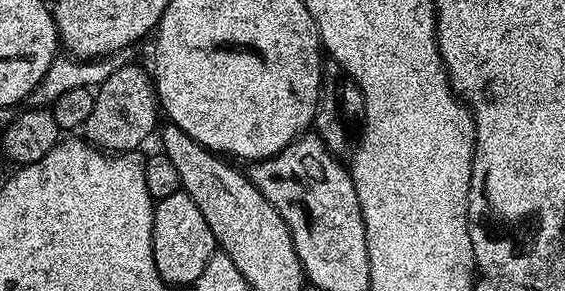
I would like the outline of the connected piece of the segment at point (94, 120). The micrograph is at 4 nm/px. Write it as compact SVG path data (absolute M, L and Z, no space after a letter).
M124 64L115 67L94 92L94 110L90 110L90 118L86 118L82 132L89 144L109 153L134 152L148 140L148 135L158 128L158 101L156 85L153 77L148 76L136 64Z

